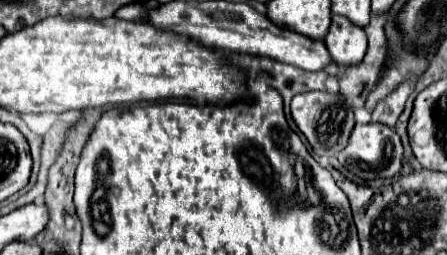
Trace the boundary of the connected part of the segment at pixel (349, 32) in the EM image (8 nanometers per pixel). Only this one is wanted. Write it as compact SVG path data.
M332 16L332 26L326 36L326 48L338 66L358 66L366 54L368 38L362 28L356 28L344 16Z

